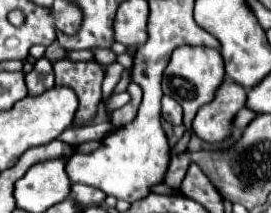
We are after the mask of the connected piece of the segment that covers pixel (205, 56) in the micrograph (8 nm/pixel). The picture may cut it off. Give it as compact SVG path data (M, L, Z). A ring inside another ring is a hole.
M179 46L173 50L171 54L171 60L163 72L163 94L169 94L173 96L173 100L177 100L185 112L183 116L183 124L185 124L185 134L183 138L171 148L171 154L179 154L179 152L185 152L187 150L187 144L189 144L189 138L193 134L191 130L191 122L197 114L197 110L211 102L213 100L213 94L217 90L217 86L223 82L225 78L225 70L223 70L223 58L219 54L217 48L207 48L207 46Z

